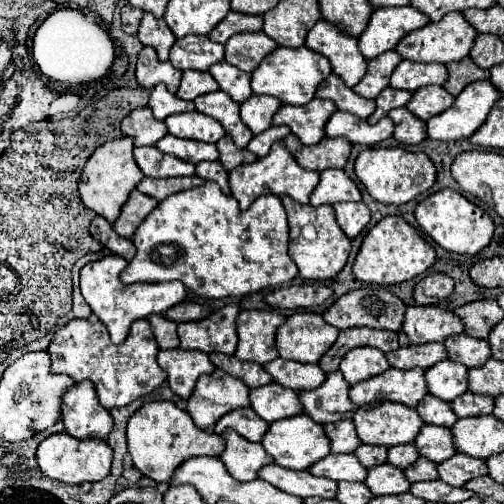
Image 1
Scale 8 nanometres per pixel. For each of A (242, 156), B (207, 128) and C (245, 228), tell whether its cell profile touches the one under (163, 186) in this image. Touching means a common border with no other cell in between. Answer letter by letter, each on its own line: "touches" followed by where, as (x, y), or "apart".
A: apart
B: apart
C: touches (175, 193)

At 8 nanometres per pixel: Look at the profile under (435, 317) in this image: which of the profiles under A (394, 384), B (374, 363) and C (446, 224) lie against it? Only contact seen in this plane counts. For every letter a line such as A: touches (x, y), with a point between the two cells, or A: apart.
A: apart
B: apart
C: apart

